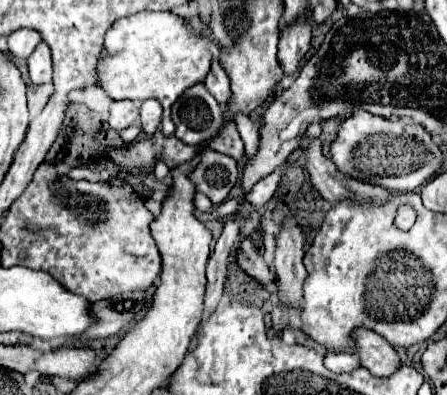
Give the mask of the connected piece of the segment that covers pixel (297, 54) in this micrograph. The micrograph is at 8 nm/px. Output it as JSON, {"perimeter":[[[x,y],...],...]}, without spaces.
{"perimeter":[[[298,19],[298,23],[286,25],[278,43],[278,61],[284,75],[298,75],[304,55],[310,49],[310,21]]]}

